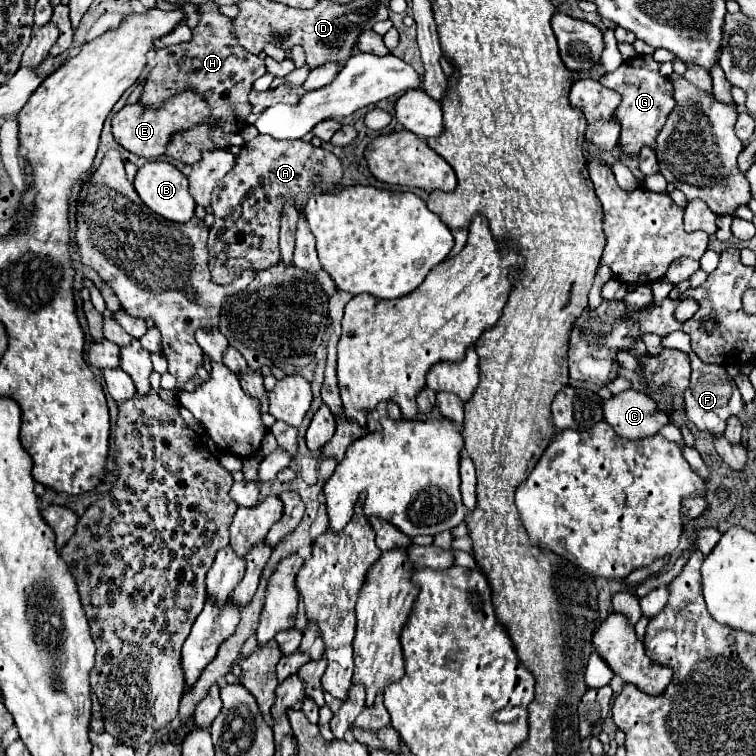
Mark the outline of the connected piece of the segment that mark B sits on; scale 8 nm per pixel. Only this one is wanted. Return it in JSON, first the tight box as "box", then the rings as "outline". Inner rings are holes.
{"box":[134,162,194,222],"outline":[[[146,162],[142,168],[138,168],[138,174],[134,178],[134,188],[138,196],[144,200],[144,204],[174,222],[188,222],[194,216],[194,198],[188,192],[188,178],[172,164],[168,162]]]}

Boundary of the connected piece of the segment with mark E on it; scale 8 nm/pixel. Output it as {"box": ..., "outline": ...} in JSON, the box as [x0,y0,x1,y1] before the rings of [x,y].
{"box":[112,92,244,158],"outline":[[[182,92],[176,94],[174,98],[168,98],[164,106],[160,108],[152,108],[152,106],[144,106],[140,102],[124,106],[122,110],[118,110],[112,118],[112,132],[114,138],[120,146],[124,146],[128,152],[142,156],[142,158],[158,158],[162,154],[166,154],[166,146],[170,144],[174,134],[180,134],[184,130],[190,130],[192,126],[198,124],[208,124],[210,126],[210,140],[218,146],[218,148],[230,148],[230,146],[244,146],[244,140],[240,134],[224,134],[218,126],[216,120],[212,120],[210,116],[210,106],[204,98],[200,98],[200,94],[196,92]]]}

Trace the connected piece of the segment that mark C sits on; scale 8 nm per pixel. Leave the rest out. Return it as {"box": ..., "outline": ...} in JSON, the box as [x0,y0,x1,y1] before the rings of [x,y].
{"box":[604,390,670,440],"outline":[[[626,390],[604,400],[604,420],[616,434],[628,440],[652,436],[670,422],[648,394],[636,390]]]}

